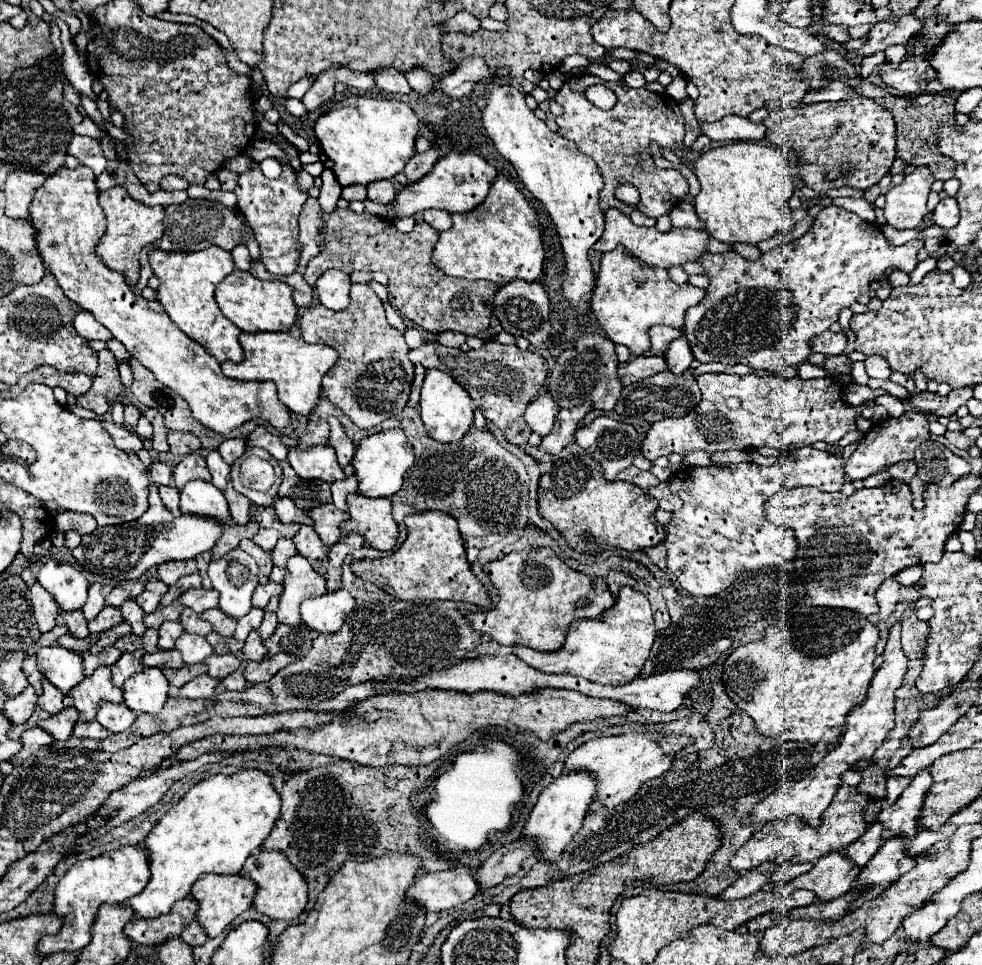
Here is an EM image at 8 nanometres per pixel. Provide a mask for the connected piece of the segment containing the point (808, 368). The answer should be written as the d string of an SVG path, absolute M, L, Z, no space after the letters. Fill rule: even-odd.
M804 362L804 364L798 368L798 376L804 378L804 380L808 380L808 378L824 378L826 372L824 372L824 368L820 368L820 366L812 366L812 364L806 364L806 362Z

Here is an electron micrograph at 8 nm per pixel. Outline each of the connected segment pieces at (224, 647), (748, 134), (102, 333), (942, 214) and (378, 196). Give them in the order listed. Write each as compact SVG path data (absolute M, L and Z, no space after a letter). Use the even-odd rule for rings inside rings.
M210 632L206 636L208 644L214 648L214 654L236 654L238 650L242 650L242 642L230 638L230 640L222 640L222 636L218 636L216 632Z
M736 114L724 116L722 120L712 124L700 124L700 130L714 142L740 142L740 140L760 142L766 136L766 126L762 122L758 124Z
M82 310L82 312L78 312L76 314L76 318L74 318L74 328L80 332L80 336L82 338L86 338L86 340L110 340L112 338L112 334L102 326L102 324L98 324L96 320L94 320L94 316L90 314L90 312L86 312L86 310Z
M942 198L940 204L936 206L932 218L944 230L954 228L958 224L958 204L956 204L956 198Z
M378 180L368 184L368 200L376 204L388 204L394 200L394 196L396 196L396 188L392 180Z

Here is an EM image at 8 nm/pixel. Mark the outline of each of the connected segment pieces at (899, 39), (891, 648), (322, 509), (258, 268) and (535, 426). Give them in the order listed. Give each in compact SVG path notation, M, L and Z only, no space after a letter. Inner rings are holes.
M914 14L902 16L896 22L882 22L870 28L868 32L868 40L860 50L854 50L856 56L872 56L876 52L884 52L888 46L894 44L906 44L910 40L910 36L914 36L914 32L918 32L922 24L918 24L918 20L914 20Z
M900 624L892 626L890 638L888 638L888 644L886 644L886 650L882 656L884 656L884 662L872 678L866 700L858 708L854 708L846 720L846 732L844 732L840 744L832 752L828 752L826 758L822 758L812 768L812 772L808 776L804 776L802 780L798 780L794 786L780 788L776 792L772 792L770 796L766 796L762 802L758 802L750 810L750 818L756 826L764 826L766 822L780 820L786 816L798 816L808 826L818 828L822 824L820 816L828 808L830 800L834 798L834 792L838 790L842 774L846 770L850 770L850 764L854 764L854 760L858 760L858 756L872 756L876 752L876 748L880 748L880 744L886 740L886 734L894 728L894 692L900 688L902 676L908 668L908 658L900 644Z
M322 504L310 510L308 516L314 520L314 530L320 536L320 540L324 542L324 546L330 548L342 538L342 532L338 526L340 522L348 520L348 512L338 510L334 504Z
M256 258L254 262L252 262L252 270L250 270L256 278L260 278L260 280L276 280L276 278L282 278L282 276L274 276L274 274L270 274L270 272L266 272L266 268L262 266L262 260L260 258Z
M546 394L546 396L540 396L528 404L528 408L524 412L524 420L532 432L546 436L556 420L558 410L560 410L558 404L554 404L554 400Z

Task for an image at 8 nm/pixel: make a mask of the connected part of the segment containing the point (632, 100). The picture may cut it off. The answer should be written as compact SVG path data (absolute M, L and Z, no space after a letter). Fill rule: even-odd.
M590 74L570 76L564 82L564 86L556 92L554 100L564 108L562 116L553 116L547 101L539 103L538 107L546 113L548 118L556 120L558 130L566 140L572 140L584 154L590 154L590 158L594 158L594 162L598 164L600 174L604 178L604 188L600 192L602 210L608 210L612 206L624 214L630 214L634 210L632 206L626 206L624 202L618 202L614 198L614 190L624 182L630 182L638 188L638 192L640 192L638 210L642 210L646 216L650 216L654 220L668 214L670 208L674 208L674 204L678 204L688 194L686 178L674 168L666 168L666 170L656 168L652 162L650 150L648 150L652 140L656 140L658 146L670 148L670 150L674 150L678 146L678 142L682 140L684 120L682 120L682 112L680 112L676 100L668 98L666 94L648 92L646 88L628 88L626 90L620 82L604 82L602 78L590 76ZM600 82L618 96L618 102L612 110L596 108L584 94L584 90L588 86L600 84Z

